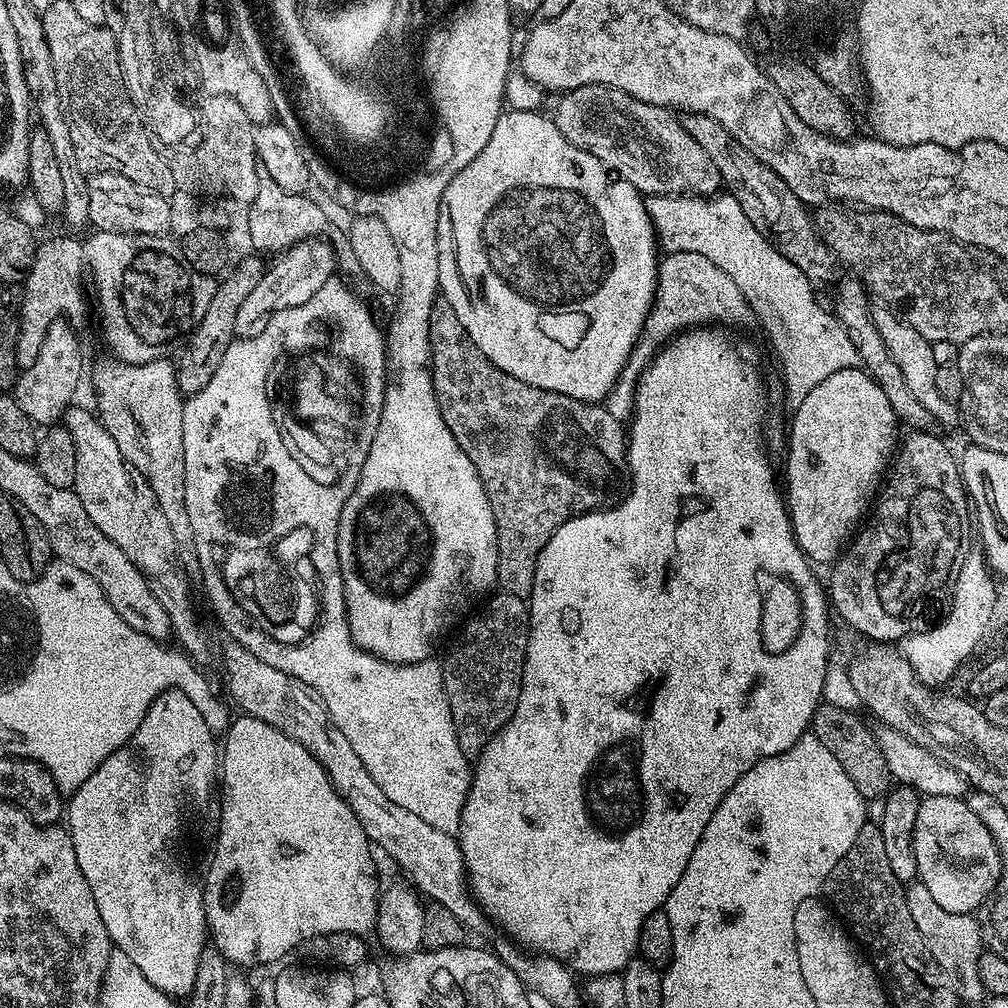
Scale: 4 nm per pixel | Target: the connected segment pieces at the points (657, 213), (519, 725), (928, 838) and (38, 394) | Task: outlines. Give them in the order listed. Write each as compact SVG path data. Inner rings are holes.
M717 194L715 196L650 196L647 197L648 212L652 219L652 225L656 227L656 238L659 247L665 253L689 252L690 254L702 254L702 258L710 258L714 266L726 270L730 278L742 290L742 294L748 299L749 309L760 320L764 320L764 328L772 339L772 348L784 367L784 384L788 392L793 396L793 401L799 402L818 386L830 374L838 374L838 370L855 368L860 364L858 350L854 342L850 342L850 334L842 325L840 320L827 307L820 305L821 297L817 289L786 258L773 246L763 234L746 218L742 206L730 194Z
M697 326L697 327L694 327L694 328L689 328L689 329L687 329L687 330L685 330L685 331L683 331L683 332L681 332L681 333L679 333L679 335L677 335L677 336L676 336L676 337L675 337L675 339L673 339L673 340L672 340L672 341L671 341L671 342L668 342L668 343L665 343L665 344L664 344L664 345L663 345L663 347L661 347L661 349L660 349L660 351L659 351L659 352L657 352L657 353L656 353L656 355L655 355L655 356L653 356L653 357L652 357L652 359L651 359L651 361L650 361L650 363L649 363L649 364L648 364L648 365L647 365L647 367L645 367L645 368L648 368L648 367L649 367L649 368L648 368L648 369L646 369L646 370L645 370L645 372L644 372L644 373L642 373L642 374L641 374L641 376L640 376L640 381L638 381L638 382L637 382L637 384L636 384L636 413L634 413L634 414L633 414L633 416L632 416L632 428L631 428L631 424L630 424L630 427L629 427L629 428L628 428L628 429L627 429L627 432L626 432L626 472L627 472L627 475L628 475L628 472L629 472L629 474L630 474L630 475L632 475L632 476L633 476L633 480L632 480L632 484L633 484L633 486L634 486L634 487L636 487L636 488L652 488L652 496L640 496L640 497L636 497L636 496L632 496L632 497L630 497L630 498L629 498L629 500L624 500L624 501L622 501L622 502L621 502L621 504L616 504L616 503L613 503L613 504L612 504L612 505L611 505L611 506L605 506L605 507L603 507L603 508L601 508L601 509L599 509L599 510L597 510L597 511L595 511L595 512L584 512L584 513L583 513L583 514L581 514L581 515L580 515L580 516L575 516L575 517L574 517L574 518L570 518L570 519L569 519L569 520L567 520L567 521L566 521L566 522L562 522L562 526L558 526L558 530L554 530L554 534L553 534L553 535L552 535L552 537L551 537L551 538L550 538L550 542L546 542L546 546L545 546L545 547L544 547L544 548L543 548L543 549L542 549L542 551L540 551L540 553L539 553L539 554L538 554L538 562L537 562L537 563L536 563L536 569L535 569L535 570L534 570L534 586L533 586L533 587L532 587L532 594L531 594L531 597L530 597L530 599L529 599L529 600L528 600L528 601L527 601L527 606L528 606L528 654L527 654L527 656L525 656L525 658L524 658L524 669L523 669L523 670L522 670L522 690L521 690L521 691L520 691L520 697L519 697L519 698L518 698L518 706L517 706L517 707L516 707L516 709L515 709L515 710L514 710L514 714L513 714L513 715L512 715L512 719L510 719L510 720L508 720L508 721L507 721L507 722L506 722L506 726L505 726L505 727L504 727L504 729L503 729L503 730L502 730L502 731L500 731L500 733L498 733L498 734L497 734L497 736L495 736L495 738L493 738L493 740L491 740L491 741L490 741L490 742L489 742L489 744L487 744L487 745L486 745L486 746L485 746L485 748L484 748L484 749L482 749L482 751L480 751L480 755L479 755L479 757L478 757L478 759L477 759L477 760L476 760L476 761L475 761L475 764L474 764L474 771L473 771L473 773L472 773L472 785L471 785L471 786L470 786L470 790L469 790L469 791L468 791L468 797L467 797L467 798L466 798L466 802L465 802L465 803L464 803L464 809L463 809L463 810L462 810L462 818L461 818L461 819L460 819L460 831L459 831L459 833L458 833L458 839L459 839L459 842L460 842L460 849L461 849L461 850L462 850L462 854L463 854L463 855L464 855L464 867L465 867L465 868L467 868L467 870L468 870L468 882L469 882L469 885L470 885L470 892L471 892L471 895L473 895L473 896L475 896L475 898L476 898L476 903L477 903L477 904L479 904L479 905L480 905L480 907L481 907L481 908L483 908L483 909L484 909L484 911L485 911L485 912L487 912L487 913L488 913L488 915L489 915L489 917L491 917L491 919L492 919L492 920L493 920L493 921L495 921L495 923L496 923L496 924L497 924L497 925L499 925L499 927L500 927L500 924L501 924L501 926L502 926L502 927L504 927L504 928L505 928L505 929L504 929L504 928L501 928L501 929L503 929L503 931L504 931L504 932L505 932L505 933L507 933L507 935L508 935L508 936L509 936L509 937L511 937L511 939L512 939L512 940L513 940L513 941L516 941L516 942L519 942L519 943L520 943L520 944L521 944L521 945L524 945L524 946L527 946L527 947L528 947L528 948L529 948L529 949L531 949L531 951L532 951L532 952L533 952L533 953L536 953L536 954L543 954L543 955L545 955L545 956L551 956L551 957L553 957L553 958L555 958L555 959L557 959L557 960L559 960L559 961L561 961L561 962L566 962L566 963L567 963L567 965L568 965L568 967L569 967L569 968L571 968L571 969L572 969L572 971L573 971L573 973L576 973L576 974L579 974L579 975L580 975L580 972L581 972L581 974L582 974L582 975L584 975L584 978L591 978L591 977L594 977L594 976L610 976L610 975L613 975L613 974L620 974L620 973L623 973L623 971L624 971L624 967L626 967L626 965L628 965L628 963L630 963L630 961L631 961L631 960L632 960L632 959L634 959L634 957L635 957L635 956L636 956L636 955L637 955L637 952L638 952L638 949L639 949L639 947L640 947L640 931L641 931L641 930L642 930L642 922L646 922L646 918L650 918L650 914L654 914L654 913L655 913L655 912L659 912L659 911L661 911L661 909L663 909L663 907L664 907L664 903L665 903L665 902L666 902L666 901L667 901L667 900L668 900L668 895L669 895L669 894L670 894L670 890L674 890L674 886L678 886L678 878L682 878L682 870L686 870L686 862L690 862L690 854L694 854L694 846L698 846L698 842L699 842L699 841L700 841L700 839L701 839L701 838L702 838L702 830L706 830L706 822L710 822L710 818L711 818L711 817L712 817L712 815L713 815L713 814L714 814L714 810L718 810L718 806L719 806L719 805L720 805L720 800L721 800L721 799L722 799L722 798L726 798L726 794L727 794L727 793L728 793L728 792L729 792L729 791L730 791L730 790L731 790L731 789L732 789L732 787L733 787L733 786L734 786L734 782L738 782L738 778L742 778L742 774L743 774L743 773L744 773L744 769L745 769L745 768L753 768L753 767L754 767L754 766L755 766L755 764L757 764L757 763L758 763L758 762L762 762L762 758L770 758L770 757L771 757L771 756L773 756L773 755L774 755L774 754L782 754L782 753L783 753L783 752L785 752L785 751L786 751L786 750L790 750L790 746L794 746L794 742L798 742L798 741L799 741L799 740L800 740L800 739L802 739L802 738L803 738L803 737L804 737L804 735L806 735L806 733L807 733L807 732L808 732L808 731L809 731L809 728L810 728L810 725L811 725L811 723L812 723L812 716L813 716L813 714L815 714L815 712L816 712L816 709L817 709L817 708L819 708L819 707L820 707L820 705L821 705L821 703L822 703L822 701L823 701L823 699L824 699L824 683L825 683L825 682L826 682L826 666L827 666L827 665L828 665L828 654L829 654L829 651L830 651L830 640L829 640L829 642L828 642L828 612L829 612L829 616L830 616L830 600L829 600L829 597L828 597L828 596L827 596L827 595L826 595L826 588L825 588L825 585L824 585L824 584L823 584L823 583L821 583L821 581L820 581L820 584L819 584L819 582L818 582L818 581L816 581L816 580L815 580L815 578L814 578L814 577L812 577L812 576L808 576L808 575L810 575L810 574L811 574L811 572L812 572L812 571L814 571L814 568L813 568L813 565L812 565L812 564L811 564L811 563L810 563L810 561L809 561L809 559L808 559L808 557L807 557L807 556L805 556L805 554L804 554L804 551L803 551L803 550L802 550L802 549L800 549L800 547L799 547L799 546L798 546L798 542L797 542L797 541L796 541L796 536L795 536L795 535L794 535L794 534L793 534L793 532L792 532L792 522L791 522L791 519L790 519L790 517L789 517L789 515L788 515L788 510L787 510L787 507L786 507L786 500L785 500L785 497L784 497L784 496L783 496L783 495L782 495L782 492L781 492L781 489L780 489L780 492L779 492L779 490L778 490L778 489L776 489L776 476L775 476L775 474L774 474L774 473L772 473L772 464L771 464L771 462L770 462L770 461L768 461L768 456L767 456L767 454L766 454L766 453L764 453L764 411L766 411L766 410L767 410L767 408L768 408L768 400L767 400L767 398L766 398L766 397L764 397L764 376L763 376L763 374L762 374L762 373L760 373L760 372L759 372L759 370L758 370L758 369L756 369L756 364L755 364L755 360L756 360L756 352L755 352L755 350L754 350L754 349L752 349L752 348L750 348L750 347L749 347L749 346L748 346L748 345L746 345L746 344L740 344L740 345L736 345L736 340L735 340L735 338L734 338L734 337L732 337L732 336L731 336L731 334L730 334L730 333L728 333L728 332L731 332L731 331L728 331L728 330L725 330L725 329L724 329L724 328L723 328L723 327L720 327L720 326Z
M925 796L918 806L918 822L914 822L914 858L918 858L919 883L924 884L926 890L930 890L930 895L934 897L934 902L938 902L938 906L942 906L942 910L950 910L950 914L975 913L983 904L984 899L996 889L996 883L1000 877L1000 855L996 849L996 843L990 830L986 826L982 826L982 822L978 822L978 814L974 814L974 810L970 810L967 803L942 802L941 797L938 796Z
M57 322L46 332L42 340L42 350L34 358L34 366L23 369L16 377L14 395L22 414L36 426L52 426L61 419L76 396L80 375L84 372L84 360L80 357L80 340L76 332L65 322ZM72 400L72 401L71 401Z

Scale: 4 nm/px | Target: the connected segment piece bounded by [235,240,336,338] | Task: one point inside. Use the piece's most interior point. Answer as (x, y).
(299, 272)

